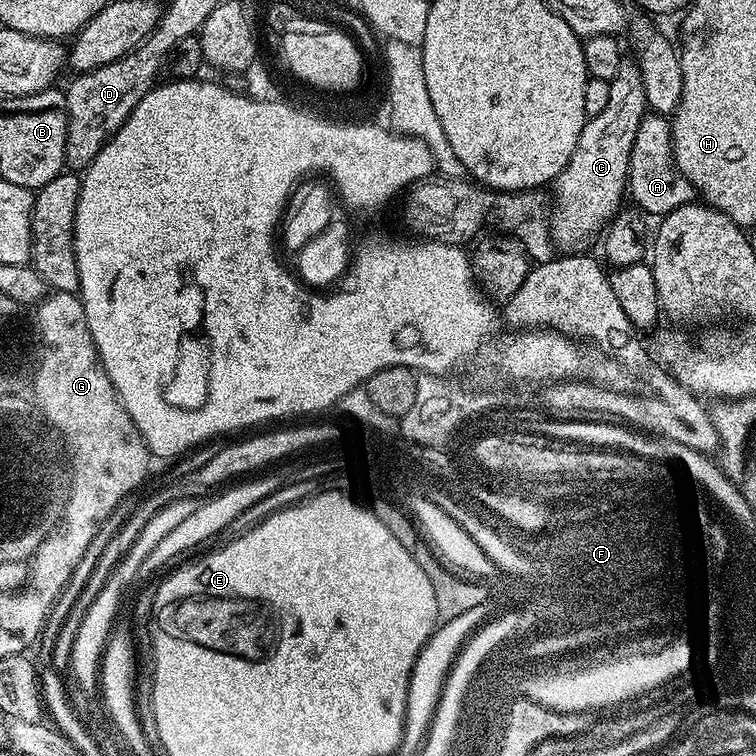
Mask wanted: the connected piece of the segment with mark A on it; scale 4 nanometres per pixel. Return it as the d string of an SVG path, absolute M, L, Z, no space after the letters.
M649 111L642 118L638 132L634 134L634 146L630 150L627 195L645 217L663 218L674 210L693 203L697 199L696 188L676 168L672 157L672 126L667 115Z

